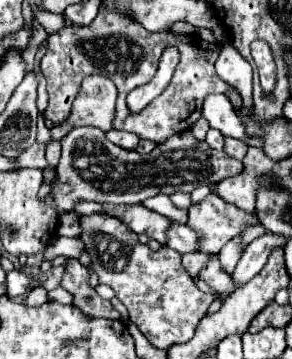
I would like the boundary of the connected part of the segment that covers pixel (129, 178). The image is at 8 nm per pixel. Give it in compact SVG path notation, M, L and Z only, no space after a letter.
M95 127L73 129L61 139L61 147L63 153L57 165L59 175L51 189L59 215L71 213L79 201L137 205L159 193L191 193L197 185L215 185L219 183L219 177L235 177L243 171L241 161L227 157L223 151L211 149L205 141L197 141L191 131L175 133L149 155L111 145L105 133Z

